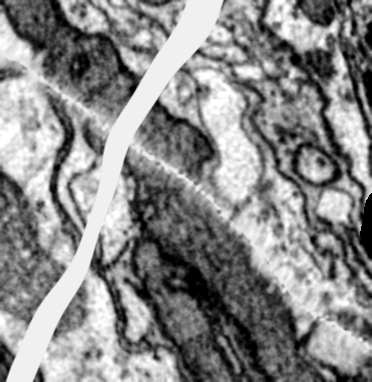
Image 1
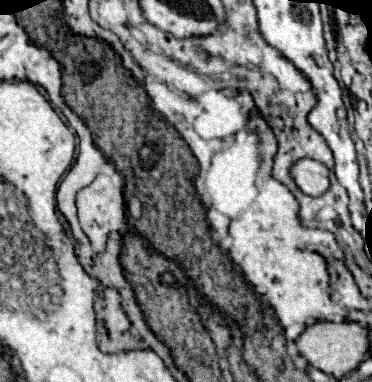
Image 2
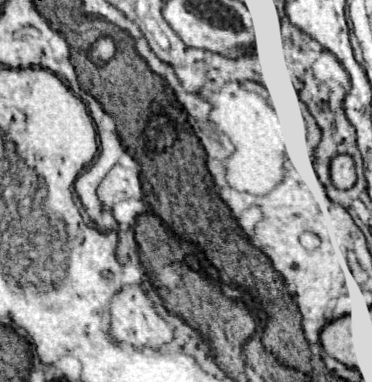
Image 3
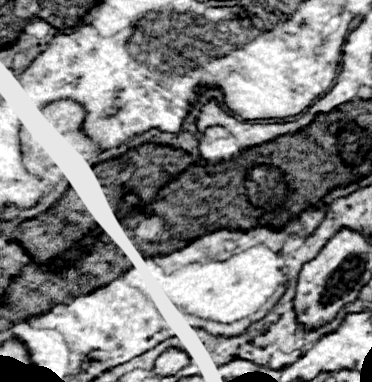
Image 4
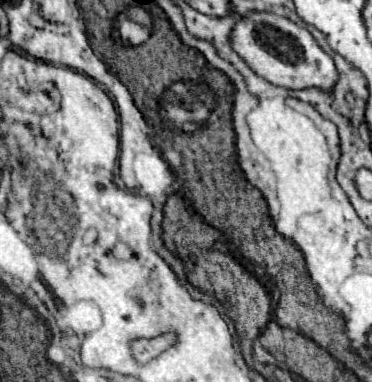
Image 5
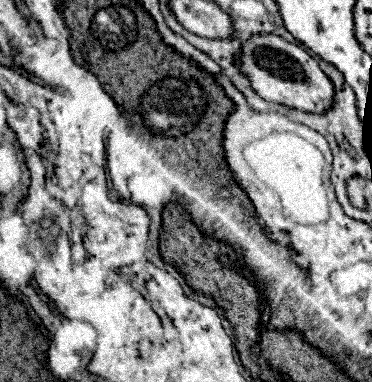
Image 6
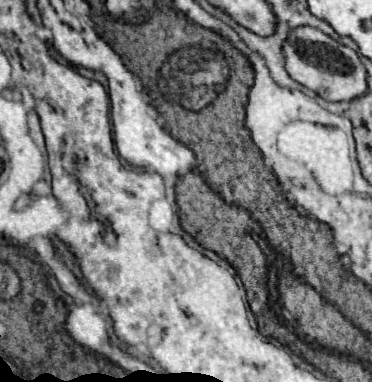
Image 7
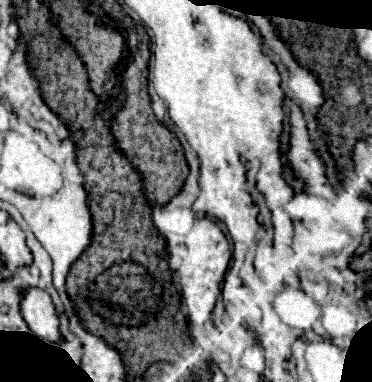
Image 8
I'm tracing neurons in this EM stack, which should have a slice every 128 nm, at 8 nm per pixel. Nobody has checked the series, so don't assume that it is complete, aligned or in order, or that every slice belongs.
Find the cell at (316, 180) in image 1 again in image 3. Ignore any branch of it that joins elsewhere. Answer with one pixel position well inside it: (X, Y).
(343, 173)

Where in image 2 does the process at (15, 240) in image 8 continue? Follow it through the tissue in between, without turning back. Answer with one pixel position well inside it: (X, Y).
(187, 8)

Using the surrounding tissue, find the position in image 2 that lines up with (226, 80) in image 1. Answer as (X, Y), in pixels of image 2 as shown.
(204, 87)

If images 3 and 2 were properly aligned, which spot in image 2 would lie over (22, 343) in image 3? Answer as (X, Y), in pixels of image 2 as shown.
(17, 351)

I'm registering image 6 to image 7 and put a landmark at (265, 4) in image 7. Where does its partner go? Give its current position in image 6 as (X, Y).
(254, 26)

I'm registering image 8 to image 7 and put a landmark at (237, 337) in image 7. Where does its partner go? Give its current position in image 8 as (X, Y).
(178, 29)

